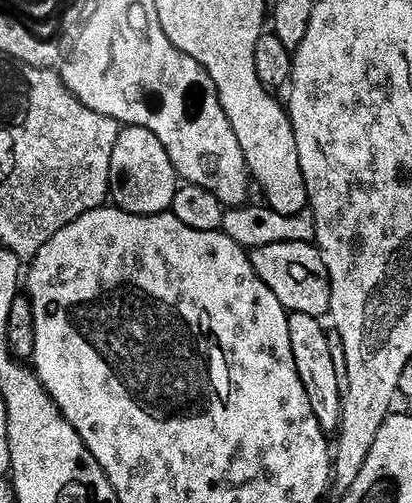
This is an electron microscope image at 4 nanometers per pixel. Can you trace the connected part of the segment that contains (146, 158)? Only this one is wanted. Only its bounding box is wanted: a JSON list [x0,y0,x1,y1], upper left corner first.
[109,126,179,216]

